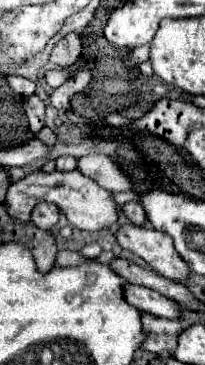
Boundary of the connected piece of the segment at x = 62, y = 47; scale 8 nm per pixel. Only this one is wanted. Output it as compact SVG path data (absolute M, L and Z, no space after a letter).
M68 34L66 38L62 38L62 40L54 46L52 56L50 56L50 62L52 62L56 68L68 68L72 62L78 60L80 50L82 50L82 44L80 44L78 34Z

